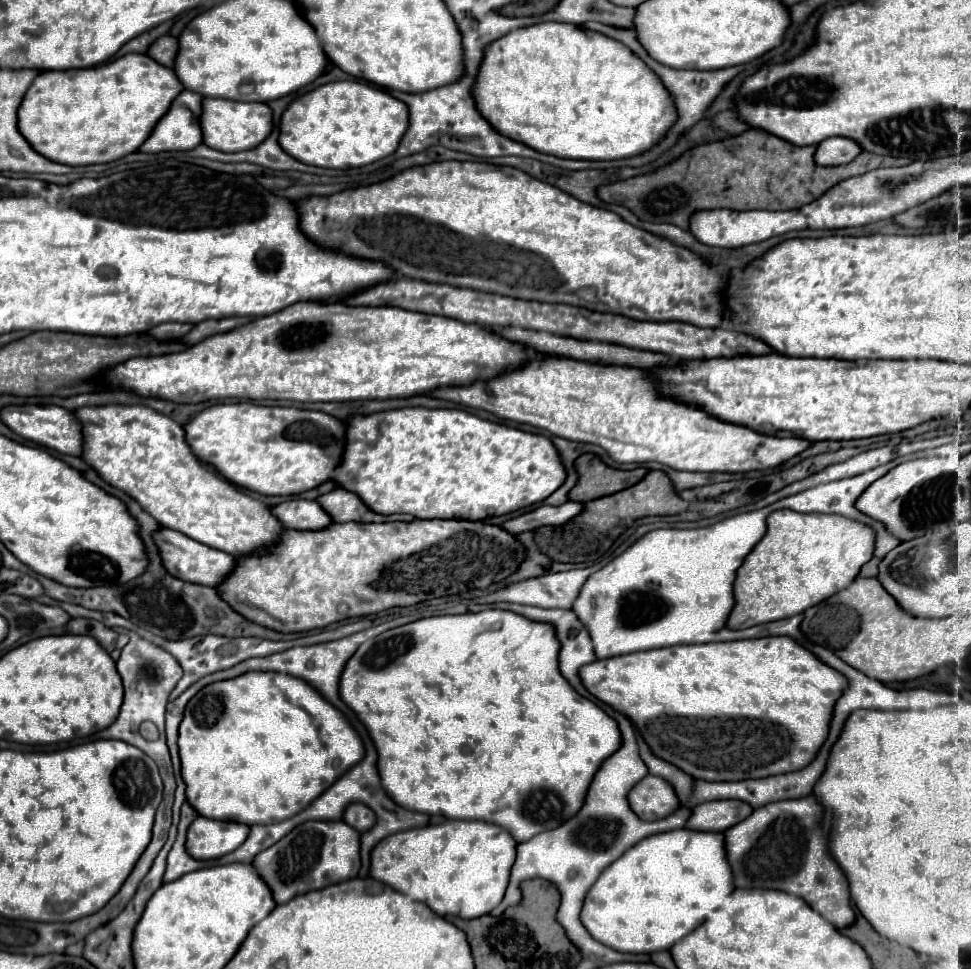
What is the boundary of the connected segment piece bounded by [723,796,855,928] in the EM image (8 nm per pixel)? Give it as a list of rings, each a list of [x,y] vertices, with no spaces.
[[[805,796],[799,800],[771,802],[767,806],[755,808],[745,820],[741,820],[739,824],[723,832],[725,852],[733,870],[735,888],[771,888],[771,890],[795,894],[803,898],[817,914],[821,914],[835,928],[847,928],[855,920],[855,914],[849,906],[851,904],[849,884],[843,878],[843,872],[839,870],[837,862],[829,856],[827,840],[823,838],[823,830],[821,830],[821,814],[823,808],[813,796]]]

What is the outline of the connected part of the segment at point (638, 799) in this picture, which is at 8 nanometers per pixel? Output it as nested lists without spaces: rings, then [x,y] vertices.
[[[651,774],[631,788],[627,802],[641,820],[659,820],[679,808],[679,798],[673,788],[663,778]]]

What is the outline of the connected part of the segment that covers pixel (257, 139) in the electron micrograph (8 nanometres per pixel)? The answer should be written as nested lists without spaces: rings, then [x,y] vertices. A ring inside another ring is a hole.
[[[203,98],[201,112],[201,130],[203,144],[221,152],[237,152],[249,150],[261,144],[271,132],[271,108],[261,102],[233,102],[225,98]]]

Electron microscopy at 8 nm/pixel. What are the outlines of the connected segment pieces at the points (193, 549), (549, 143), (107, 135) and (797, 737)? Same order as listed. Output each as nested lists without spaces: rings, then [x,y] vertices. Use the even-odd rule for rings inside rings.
[[[161,528],[155,534],[157,546],[161,548],[161,558],[165,562],[165,568],[169,570],[169,574],[173,574],[175,578],[181,578],[185,582],[193,582],[193,584],[201,584],[201,586],[209,586],[209,588],[217,588],[223,584],[223,580],[233,572],[233,568],[237,566],[235,558],[227,552],[215,550],[211,546],[205,546],[193,538],[187,538],[181,532],[169,530],[169,528]]]
[[[539,22],[533,26],[517,28],[501,38],[497,38],[495,42],[487,44],[483,50],[483,60],[479,64],[477,78],[475,78],[473,100],[475,100],[479,114],[489,118],[491,126],[499,134],[505,134],[507,138],[517,140],[537,152],[559,156],[559,158],[573,158],[573,160],[617,160],[617,158],[641,154],[641,152],[649,150],[653,144],[657,144],[661,140],[661,134],[665,134],[665,126],[669,126],[669,122],[673,122],[673,106],[669,106],[669,98],[665,98],[665,90],[661,90],[661,82],[657,82],[657,78],[653,78],[651,70],[647,66],[641,66],[641,62],[637,62],[637,58],[633,58],[625,50],[625,46],[621,46],[621,42],[611,42],[603,34],[591,32],[591,30],[575,26],[575,24],[557,24],[557,22]]]
[[[125,54],[121,58],[115,58],[107,64],[101,64],[101,66],[95,66],[95,68],[85,68],[85,70],[65,70],[65,72],[59,72],[59,70],[47,70],[47,72],[39,72],[33,80],[33,84],[29,86],[29,90],[25,92],[25,98],[19,106],[19,132],[23,134],[23,138],[27,142],[31,142],[31,148],[35,152],[39,152],[41,156],[49,158],[49,160],[55,160],[59,164],[69,164],[69,166],[87,166],[87,164],[105,164],[105,162],[113,162],[113,160],[119,160],[123,158],[125,154],[131,154],[135,152],[141,142],[145,142],[145,138],[149,138],[153,126],[165,116],[165,112],[169,110],[173,98],[177,98],[177,94],[183,90],[181,82],[177,82],[177,76],[173,74],[171,68],[165,68],[157,62],[153,62],[153,58],[149,58],[147,54]]]
[[[769,636],[759,640],[737,640],[737,642],[713,642],[713,644],[691,644],[691,646],[673,646],[673,648],[659,648],[659,650],[645,650],[645,652],[633,652],[625,656],[613,656],[607,660],[595,660],[591,664],[585,664],[579,668],[581,684],[589,694],[593,694],[597,700],[609,704],[613,710],[627,716],[637,732],[643,736],[649,750],[681,768],[685,774],[703,774],[703,780],[709,782],[721,782],[721,780],[747,780],[747,778],[767,778],[775,774],[787,774],[791,770],[805,768],[825,742],[825,726],[829,726],[829,706],[837,702],[837,694],[841,694],[841,686],[845,686],[845,678],[837,674],[837,670],[829,670],[823,662],[817,662],[809,650],[799,646],[793,638],[787,636]]]

